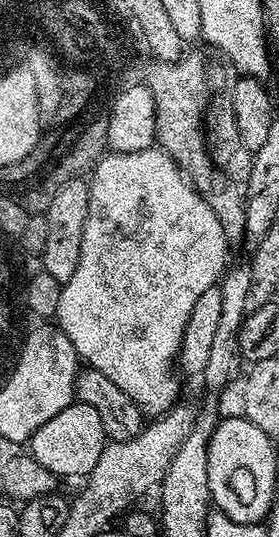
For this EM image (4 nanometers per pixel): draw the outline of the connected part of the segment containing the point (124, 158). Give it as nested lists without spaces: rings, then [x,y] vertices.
[[[159,147],[135,153],[107,152],[94,165],[88,177],[88,184],[90,202],[88,203],[88,219],[84,219],[84,235],[80,239],[80,263],[76,267],[76,272],[72,274],[72,279],[68,279],[60,291],[60,307],[56,314],[56,325],[64,331],[64,335],[68,335],[68,339],[72,339],[72,347],[76,347],[79,358],[89,368],[98,369],[101,374],[112,379],[125,395],[130,396],[137,405],[141,406],[143,414],[161,415],[169,412],[180,401],[174,369],[176,373],[178,352],[182,346],[182,336],[184,327],[188,323],[188,315],[192,315],[192,307],[196,304],[196,299],[200,299],[200,294],[208,287],[218,285],[222,274],[228,268],[228,262],[226,262],[228,244],[224,237],[224,230],[220,227],[215,212],[208,207],[208,203],[190,183],[186,173],[165,150]]]

